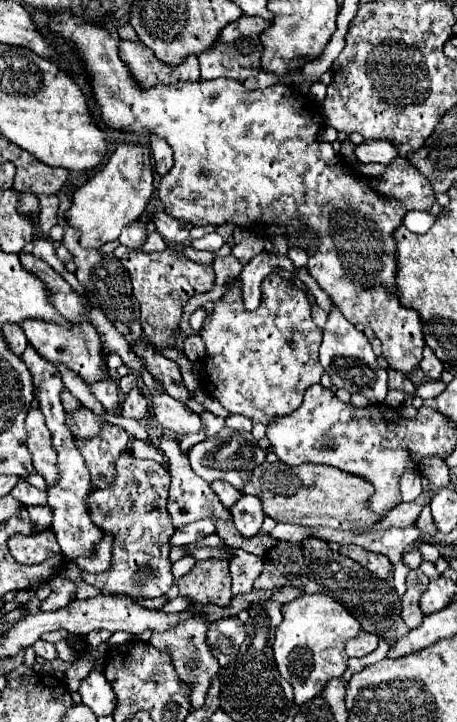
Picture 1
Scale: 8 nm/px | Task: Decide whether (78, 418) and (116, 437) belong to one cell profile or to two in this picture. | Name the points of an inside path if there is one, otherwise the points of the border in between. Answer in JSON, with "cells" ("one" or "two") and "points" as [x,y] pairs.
{"cells":"two","points":[[79,440],[84,441],[85,439],[96,438],[96,436],[100,434],[101,427],[104,426],[106,422]]}

